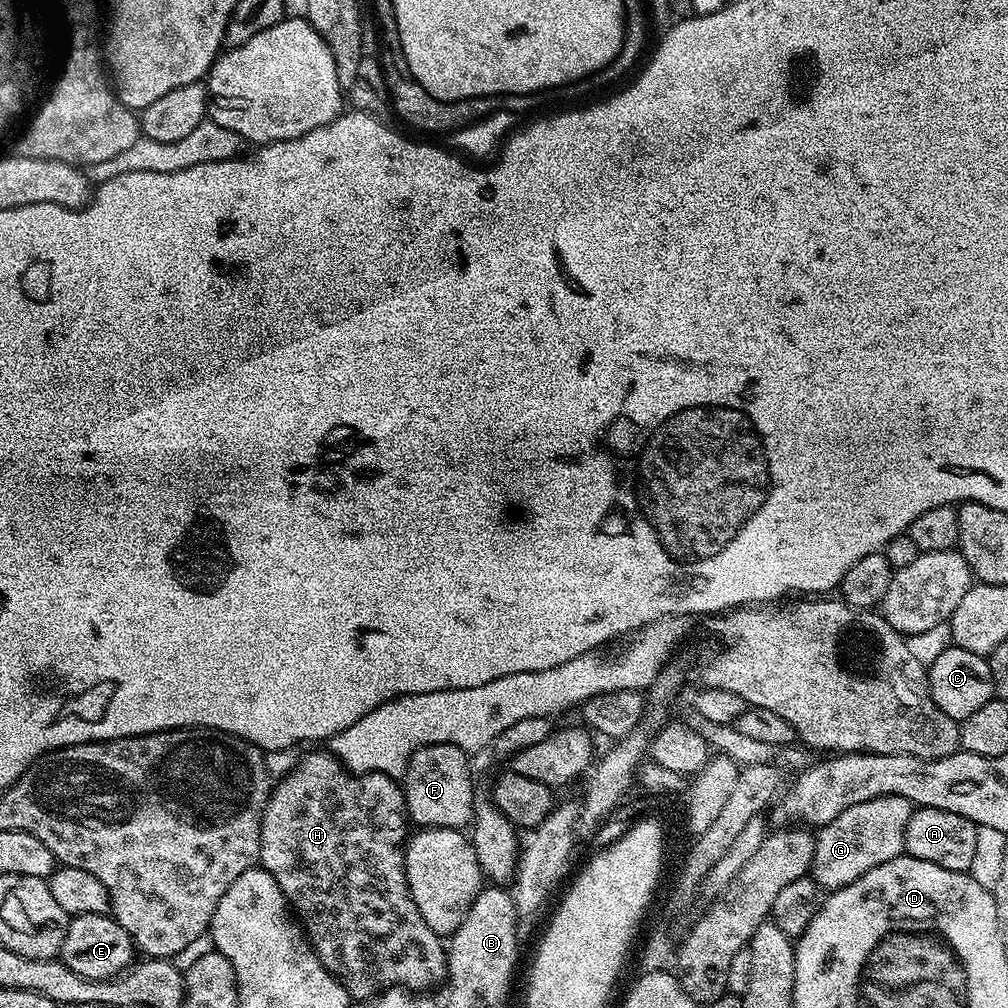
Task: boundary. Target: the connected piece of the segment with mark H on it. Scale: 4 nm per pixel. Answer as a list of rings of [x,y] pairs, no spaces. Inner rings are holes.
[[[331,751],[308,752],[268,793],[268,803],[264,806],[264,814],[260,817],[260,859],[259,867],[265,868],[278,882],[282,894],[294,913],[295,919],[302,925],[302,931],[316,952],[322,966],[341,981],[353,1001],[367,1002],[377,994],[390,988],[402,988],[413,994],[424,994],[435,984],[443,985],[448,974],[448,953],[442,937],[418,914],[418,906],[414,906],[414,898],[408,889],[408,879],[404,869],[404,846],[410,835],[408,810],[404,807],[403,787],[393,777],[381,772],[361,772],[353,775],[341,764],[340,759]]]

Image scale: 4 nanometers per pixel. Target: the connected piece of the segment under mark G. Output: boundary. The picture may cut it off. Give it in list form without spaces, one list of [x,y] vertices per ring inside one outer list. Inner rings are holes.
[[[875,796],[872,800],[858,802],[850,810],[842,810],[834,822],[823,825],[815,833],[816,845],[810,876],[824,890],[844,888],[862,878],[870,870],[890,862],[904,852],[906,826],[910,822],[914,805],[905,796]]]

